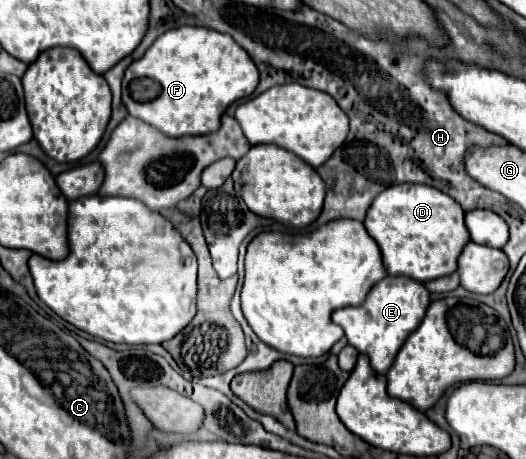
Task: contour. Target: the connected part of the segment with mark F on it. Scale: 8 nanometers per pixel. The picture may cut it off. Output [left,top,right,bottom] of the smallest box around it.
[122,27,258,137]

